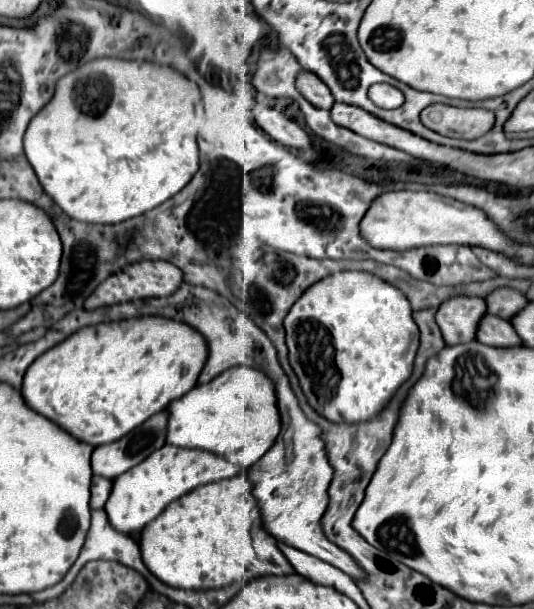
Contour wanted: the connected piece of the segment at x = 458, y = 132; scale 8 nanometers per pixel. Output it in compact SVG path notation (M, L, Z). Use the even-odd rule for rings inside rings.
M428 105L420 113L422 123L442 135L460 137L460 139L474 139L482 137L492 127L492 111L486 109L462 109L450 105Z

